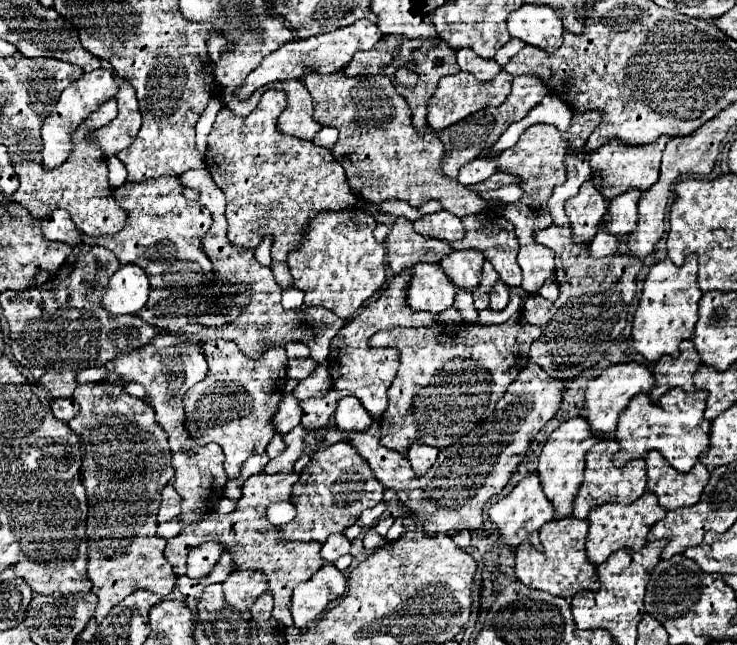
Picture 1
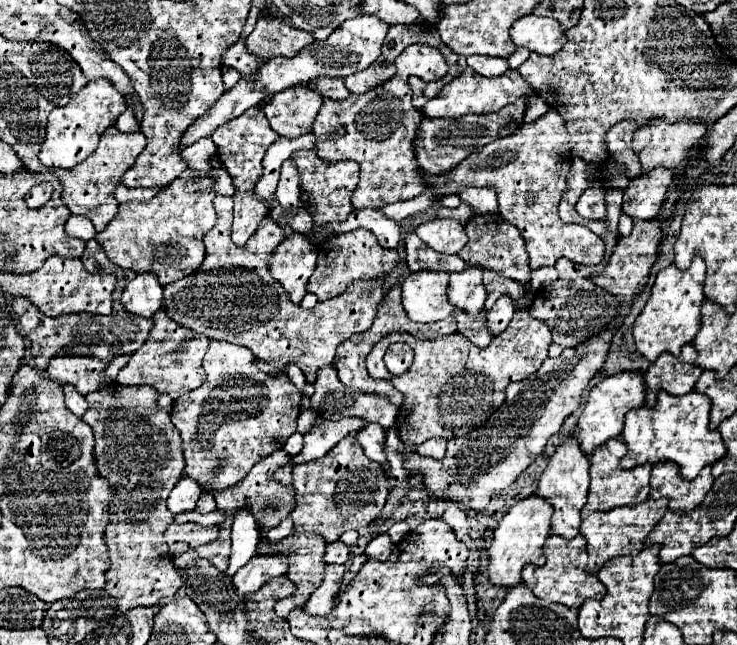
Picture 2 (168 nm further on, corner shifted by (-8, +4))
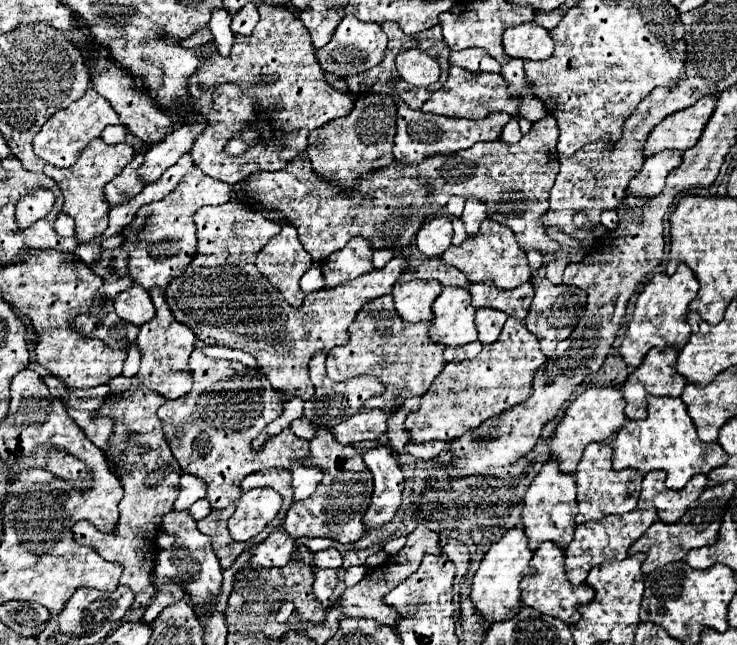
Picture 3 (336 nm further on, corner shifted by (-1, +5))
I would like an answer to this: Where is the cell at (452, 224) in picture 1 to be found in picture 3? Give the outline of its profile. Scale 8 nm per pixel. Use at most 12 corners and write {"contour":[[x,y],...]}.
{"contour":[[431,218],[415,236],[417,250],[439,258],[453,238],[451,218]]}

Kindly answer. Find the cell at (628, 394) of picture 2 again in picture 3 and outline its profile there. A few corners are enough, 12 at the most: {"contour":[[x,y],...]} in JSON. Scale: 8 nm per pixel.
{"contour":[[589,386],[549,442],[563,474],[625,424],[623,392]]}

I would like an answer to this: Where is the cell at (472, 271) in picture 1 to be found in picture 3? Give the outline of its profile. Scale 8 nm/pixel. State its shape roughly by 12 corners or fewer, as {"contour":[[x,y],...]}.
{"contour":[[445,286],[429,338],[445,348],[477,340],[471,294]]}

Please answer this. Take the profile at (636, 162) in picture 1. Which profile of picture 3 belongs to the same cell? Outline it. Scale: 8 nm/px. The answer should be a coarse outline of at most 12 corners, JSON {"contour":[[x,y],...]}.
{"contour":[[717,96],[667,116],[643,154],[693,148],[715,110]]}

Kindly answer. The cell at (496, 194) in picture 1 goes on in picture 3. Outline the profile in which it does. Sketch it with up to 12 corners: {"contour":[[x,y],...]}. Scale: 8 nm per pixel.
{"contour":[[467,200],[461,216],[467,238],[479,232],[487,218],[479,200]]}

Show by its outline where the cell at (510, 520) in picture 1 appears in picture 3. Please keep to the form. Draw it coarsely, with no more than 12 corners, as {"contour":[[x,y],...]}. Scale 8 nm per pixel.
{"contour":[[521,526],[489,548],[471,600],[487,622],[521,610],[531,574]]}

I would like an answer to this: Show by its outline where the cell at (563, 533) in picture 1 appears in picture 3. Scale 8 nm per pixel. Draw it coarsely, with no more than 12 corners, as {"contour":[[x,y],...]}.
{"contour":[[543,542],[521,600],[567,626],[595,590],[565,578],[565,552]]}

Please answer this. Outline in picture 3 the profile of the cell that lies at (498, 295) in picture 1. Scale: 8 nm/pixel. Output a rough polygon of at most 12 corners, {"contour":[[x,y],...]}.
{"contour":[[493,308],[475,312],[481,344],[499,338],[505,312]]}

